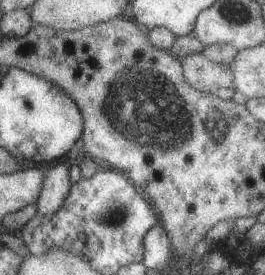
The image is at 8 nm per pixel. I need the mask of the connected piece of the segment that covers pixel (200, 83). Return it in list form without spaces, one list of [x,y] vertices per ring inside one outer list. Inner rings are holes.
[[[202,53],[181,60],[186,83],[195,90],[230,101],[235,93],[233,75],[228,65],[211,62]]]

